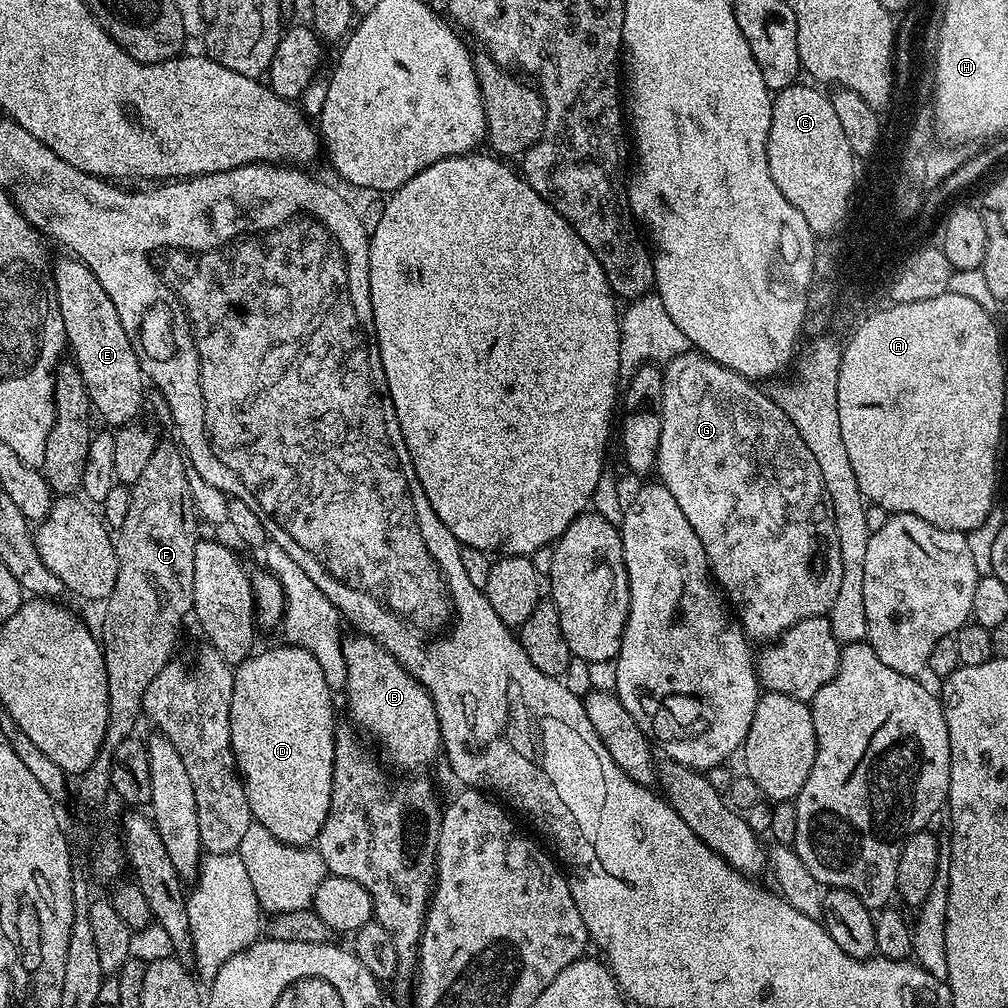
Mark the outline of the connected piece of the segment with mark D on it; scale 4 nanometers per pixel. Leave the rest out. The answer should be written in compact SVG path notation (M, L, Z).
M283 647L257 651L235 669L234 694L230 702L230 742L253 821L266 826L274 838L303 848L315 845L330 810L338 719L332 709L334 689L326 682L314 654L301 648Z

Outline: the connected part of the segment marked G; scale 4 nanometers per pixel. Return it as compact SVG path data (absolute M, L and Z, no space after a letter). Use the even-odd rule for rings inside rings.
M689 350L667 361L662 371L662 430L656 447L654 472L655 475L660 475L657 476L659 483L664 484L670 494L674 494L674 502L678 502L682 514L686 514L686 522L694 526L694 534L698 534L706 550L708 566L715 583L722 589L727 603L738 613L738 623L744 629L744 635L752 642L771 642L790 626L806 618L827 616L834 606L834 598L838 596L838 586L842 584L842 554L836 533L834 510L830 506L830 494L826 494L826 482L822 482L822 470L818 470L818 461L814 459L814 454L810 454L810 446L802 442L802 434L798 434L794 422L790 422L788 415L768 397L763 387L695 350Z

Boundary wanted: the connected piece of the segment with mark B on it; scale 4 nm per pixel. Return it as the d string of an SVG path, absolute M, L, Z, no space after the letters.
M351 634L343 637L342 658L346 658L346 682L343 695L348 695L348 712L351 723L357 729L369 732L382 747L388 748L388 756L400 768L405 768L405 773L412 774L417 770L424 770L428 763L442 752L440 742L440 723L438 710L430 698L430 694L420 683L409 674L393 656L376 643L370 636Z

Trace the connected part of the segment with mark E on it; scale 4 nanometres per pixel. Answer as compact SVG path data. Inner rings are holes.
M67 259L57 264L55 261L51 265L67 347L76 355L74 363L82 374L82 382L86 382L95 415L97 412L106 423L112 424L108 426L131 424L139 417L136 415L146 408L144 371L134 354L130 338L126 338L126 330L122 330L122 318L118 318L118 310L114 310L110 294L102 290L102 282L94 278L94 274L81 260Z

